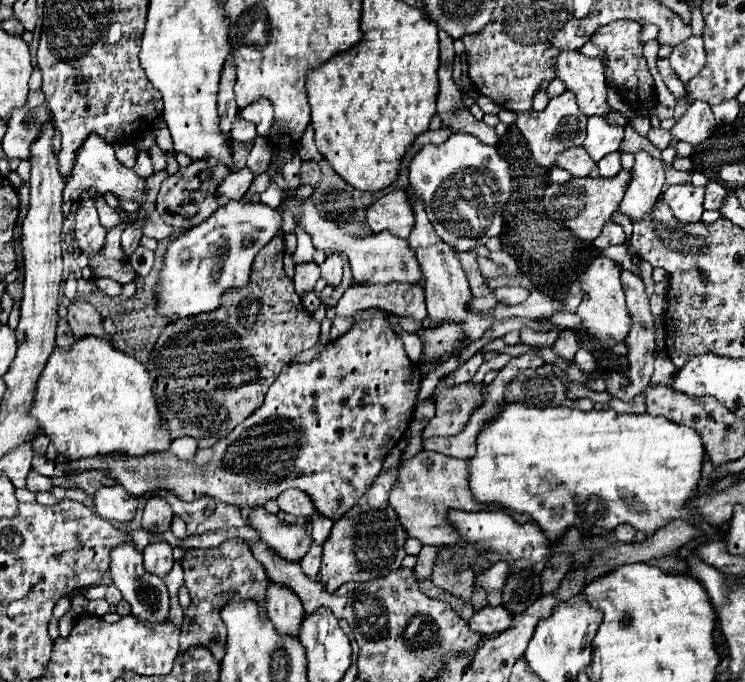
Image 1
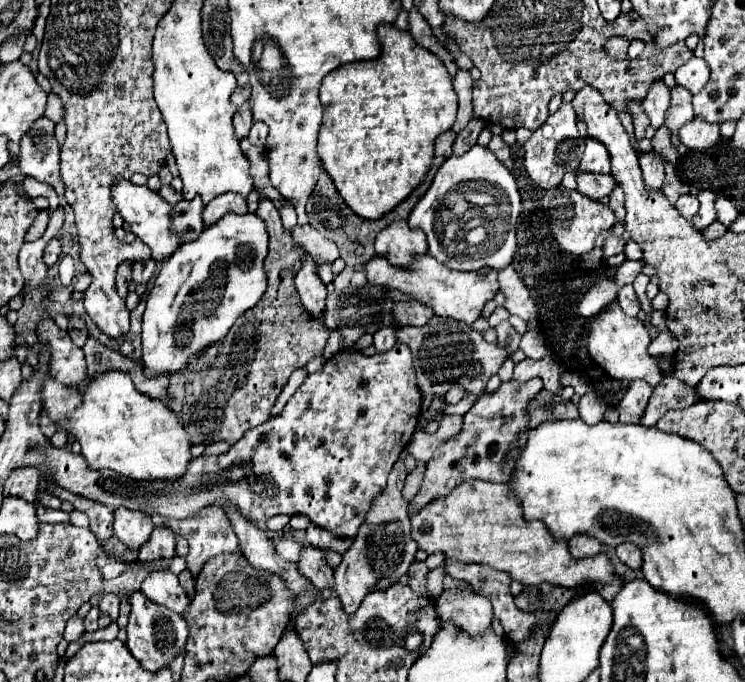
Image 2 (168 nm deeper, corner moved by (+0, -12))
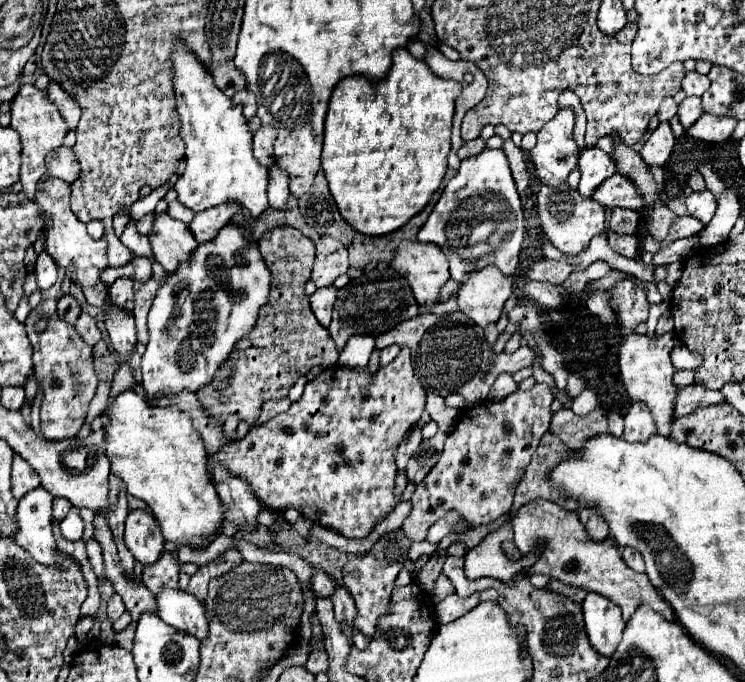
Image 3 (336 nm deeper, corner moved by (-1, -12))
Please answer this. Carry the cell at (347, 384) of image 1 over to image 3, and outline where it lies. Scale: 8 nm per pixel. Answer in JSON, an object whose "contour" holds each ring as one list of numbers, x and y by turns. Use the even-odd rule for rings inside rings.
{"contour":[[403,348,401,354,391,364,387,364,385,368,379,368,379,372,375,376,371,376,367,370,351,370,351,368,341,368,341,366,335,366,335,370,333,368,327,368,315,380,307,382,303,396,297,402,293,402,287,412,277,414,275,418,271,418,269,422,265,422,259,428,251,428,249,434,243,440,231,442,231,444,223,446,221,452,209,456,209,468,215,462,225,464,231,474,241,476,241,480,249,482,255,498,263,506,271,508,273,512,285,512,287,508,297,508,305,518,313,520,315,524,321,524,325,528,331,528,335,532,343,534,345,538,357,538,357,540,361,540,361,538,367,538,371,534,371,530,375,528,375,524,381,522,387,514,391,514,391,510,397,504,395,502,395,472,397,472,397,466,395,466,395,450,397,450,397,444,403,440,405,432,409,428,413,428,413,424,417,424,417,420,421,418,421,414,425,410,425,400,427,400,427,390,415,378,415,370,413,370,409,348]]}

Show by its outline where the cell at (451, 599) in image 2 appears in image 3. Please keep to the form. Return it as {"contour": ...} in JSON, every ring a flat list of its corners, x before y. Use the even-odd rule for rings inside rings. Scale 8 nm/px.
{"contour":[[457,594,447,596,445,600,441,600,437,604,437,618,439,624,447,624,451,620,457,620,459,616,463,616,465,612,469,612,471,608,475,608,479,604,479,594,473,594,469,598,461,598]]}

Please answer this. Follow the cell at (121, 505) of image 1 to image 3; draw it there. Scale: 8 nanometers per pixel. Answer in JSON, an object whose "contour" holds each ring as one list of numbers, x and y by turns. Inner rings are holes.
{"contour":[[133,510,125,522,125,544,141,564,153,564,163,554,163,534,155,516,147,510]]}

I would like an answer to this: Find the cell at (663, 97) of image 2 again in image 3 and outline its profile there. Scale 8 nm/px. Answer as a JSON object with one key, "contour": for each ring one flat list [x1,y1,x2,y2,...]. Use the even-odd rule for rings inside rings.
{"contour":[[665,98,659,112,657,112,659,120,671,120,675,114,677,114,677,104,673,102,673,98]]}

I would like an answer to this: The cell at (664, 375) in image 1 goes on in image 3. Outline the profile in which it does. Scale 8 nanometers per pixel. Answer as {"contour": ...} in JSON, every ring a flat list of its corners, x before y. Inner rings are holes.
{"contour":[[687,386,687,388,679,388,677,394,677,404,675,404,675,416,685,416,691,410,703,408,703,406,711,406,711,404,723,404,725,396,721,392,703,388,703,386]]}

